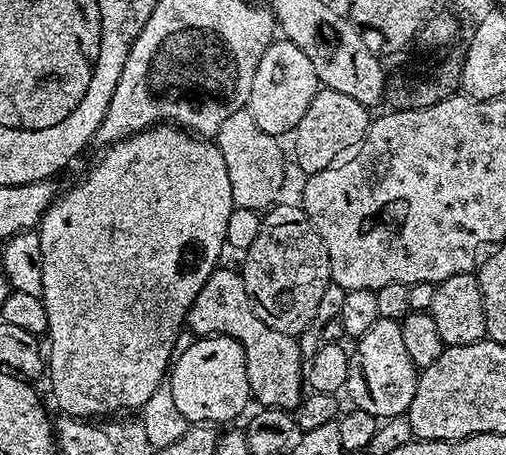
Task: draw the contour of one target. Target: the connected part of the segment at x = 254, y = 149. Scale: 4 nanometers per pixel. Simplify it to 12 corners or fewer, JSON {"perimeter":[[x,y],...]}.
{"perimeter":[[251,112],[225,118],[215,142],[232,203],[258,212],[285,180],[278,137]]}

